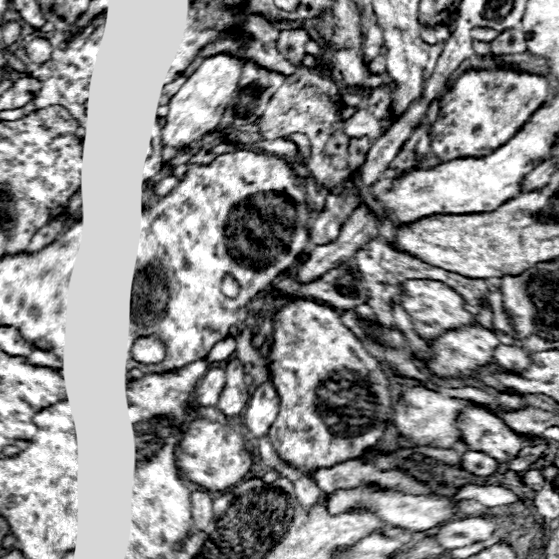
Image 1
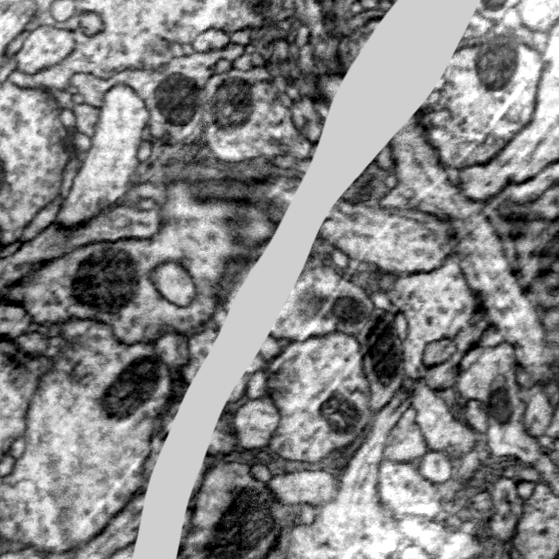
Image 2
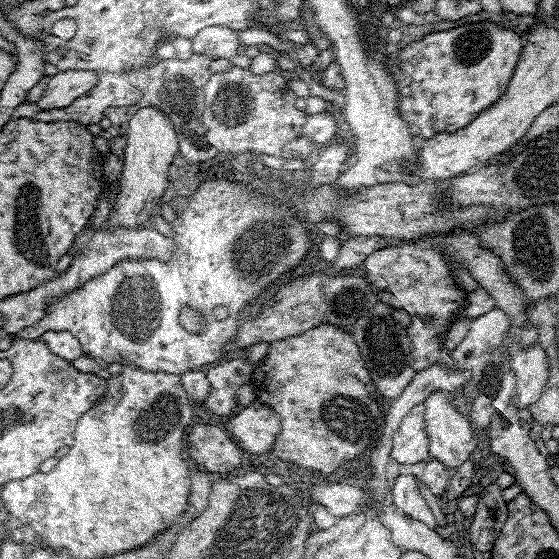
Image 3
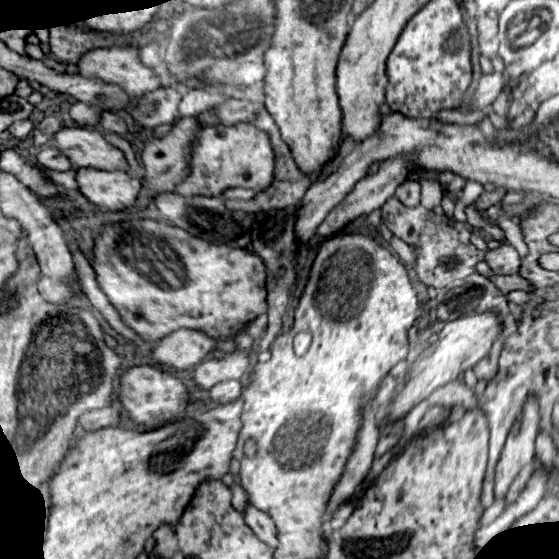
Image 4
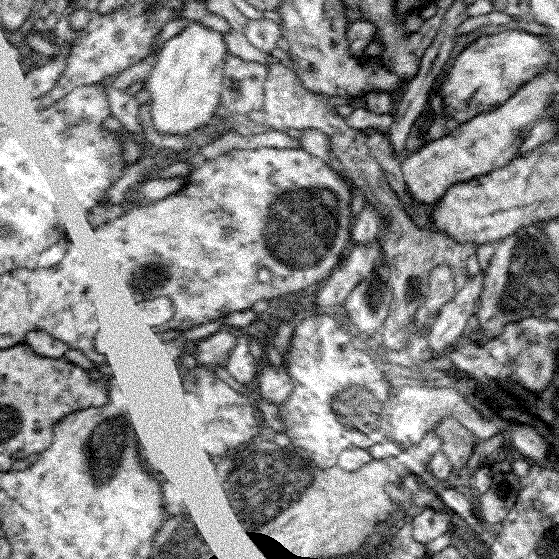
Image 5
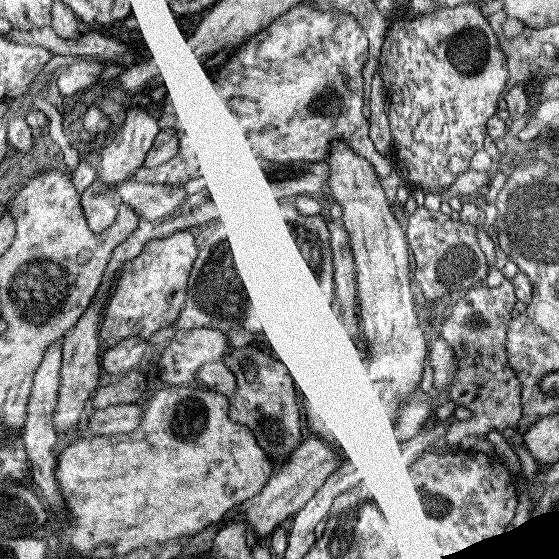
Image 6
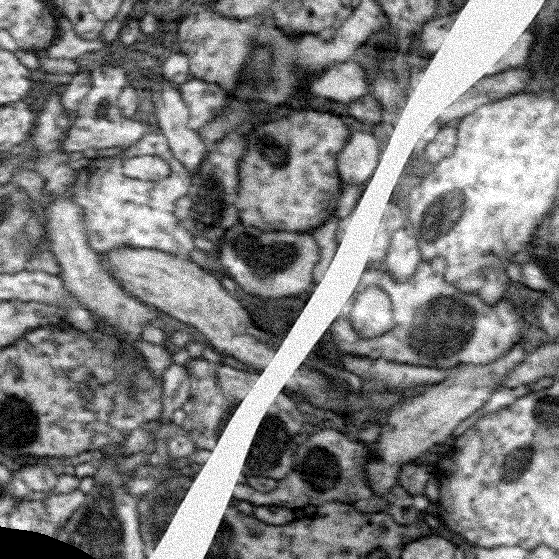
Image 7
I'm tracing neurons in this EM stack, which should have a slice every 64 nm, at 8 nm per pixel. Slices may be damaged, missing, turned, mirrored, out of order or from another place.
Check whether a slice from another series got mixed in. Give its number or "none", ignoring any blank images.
none

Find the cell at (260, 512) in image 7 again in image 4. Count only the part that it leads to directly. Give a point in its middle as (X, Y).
(503, 260)

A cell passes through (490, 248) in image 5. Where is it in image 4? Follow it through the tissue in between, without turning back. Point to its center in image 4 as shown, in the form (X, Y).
(197, 100)

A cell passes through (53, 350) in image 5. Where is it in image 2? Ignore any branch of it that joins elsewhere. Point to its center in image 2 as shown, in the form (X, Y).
(10, 321)

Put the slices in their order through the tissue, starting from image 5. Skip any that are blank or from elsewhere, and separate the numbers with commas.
5, 1, 4, 3, 2, 7, 6

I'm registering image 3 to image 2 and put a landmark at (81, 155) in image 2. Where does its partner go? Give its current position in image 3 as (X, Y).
(112, 180)

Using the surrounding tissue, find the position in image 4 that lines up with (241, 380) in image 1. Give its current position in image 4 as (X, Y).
(222, 361)

